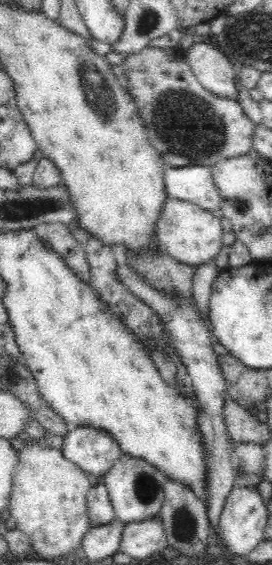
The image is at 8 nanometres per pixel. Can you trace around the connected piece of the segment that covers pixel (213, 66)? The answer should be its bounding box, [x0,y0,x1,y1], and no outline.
[185,38,238,101]

